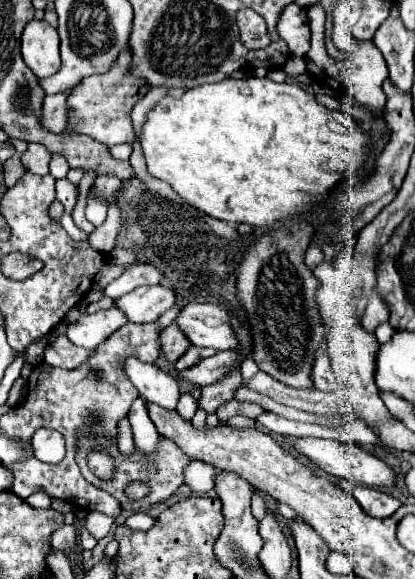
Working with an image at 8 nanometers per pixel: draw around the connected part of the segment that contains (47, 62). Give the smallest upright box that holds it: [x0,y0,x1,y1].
[22,20,60,76]

